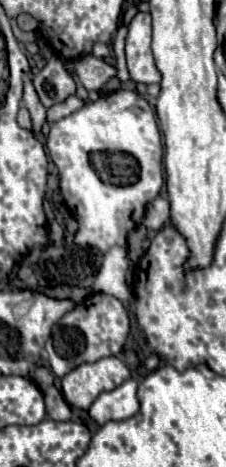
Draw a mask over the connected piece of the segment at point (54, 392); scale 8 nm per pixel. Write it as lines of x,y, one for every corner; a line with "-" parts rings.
47,387
43,391
45,395
45,407
47,407
47,415
53,421
69,421
71,419
71,407
67,405
67,401
63,399
61,391
57,387

